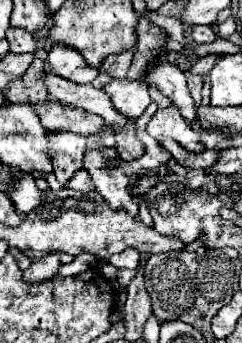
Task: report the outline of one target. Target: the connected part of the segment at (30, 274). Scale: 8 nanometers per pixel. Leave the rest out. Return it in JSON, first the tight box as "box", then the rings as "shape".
{"box":[23,254,61,282],"shape":[[[45,254],[43,258],[35,260],[25,272],[23,272],[23,280],[27,282],[43,282],[43,280],[49,280],[51,276],[57,274],[59,270],[59,260],[61,254]]]}

